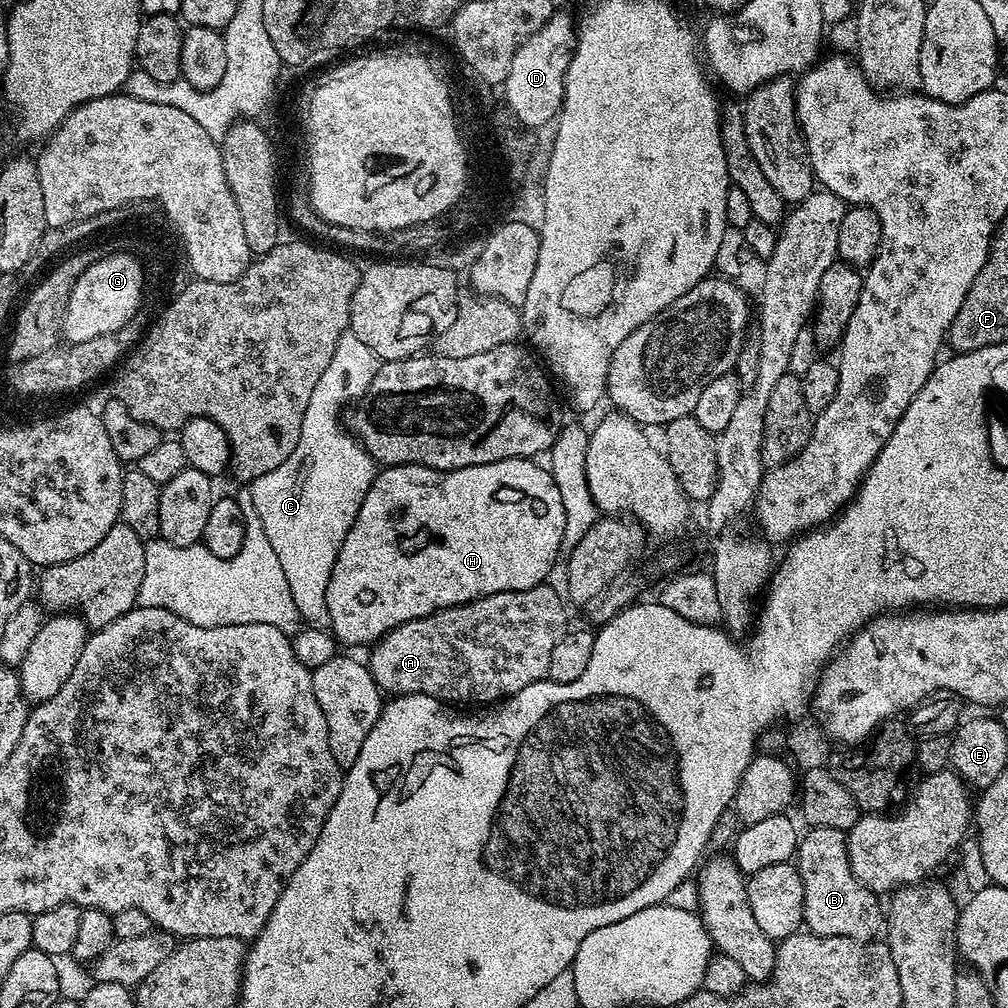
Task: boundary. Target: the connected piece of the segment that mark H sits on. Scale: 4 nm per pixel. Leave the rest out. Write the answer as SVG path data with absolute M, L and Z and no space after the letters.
M532 458L499 460L449 472L440 472L437 468L427 468L421 464L394 464L381 467L370 490L366 490L366 498L362 498L362 506L354 518L354 526L350 526L350 534L346 534L342 542L342 550L338 550L338 558L334 558L334 570L330 570L330 586L326 586L326 610L330 631L337 641L341 645L371 646L392 628L402 626L402 622L429 616L443 608L453 608L495 592L525 592L545 583L556 564L556 559L561 559L562 556L560 543L566 530L566 510L562 506L562 494L558 494L558 486L551 471L547 467L539 468L536 463L537 461Z

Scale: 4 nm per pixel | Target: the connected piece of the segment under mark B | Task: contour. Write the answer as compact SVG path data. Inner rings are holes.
M829 828L807 829L808 833L801 835L794 857L794 863L804 887L804 919L807 931L815 936L841 936L855 940L871 940L877 935L876 931L882 928L882 904L879 904L877 893L870 891L858 878L854 878L854 870L850 870L848 861L848 838L842 830Z

